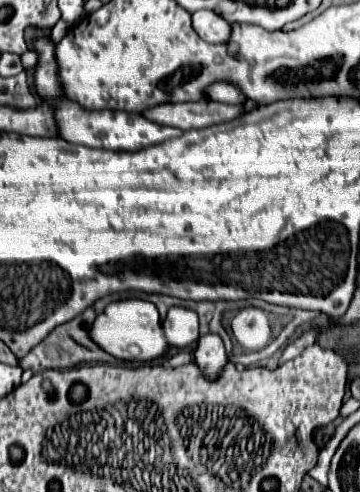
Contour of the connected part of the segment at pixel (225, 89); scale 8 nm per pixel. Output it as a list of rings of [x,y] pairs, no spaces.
[[[228,82],[212,84],[212,86],[206,88],[204,92],[207,97],[216,100],[216,102],[224,102],[224,104],[244,104],[244,100],[246,100],[246,98],[242,96],[242,92],[240,92],[236,86],[228,84]]]

